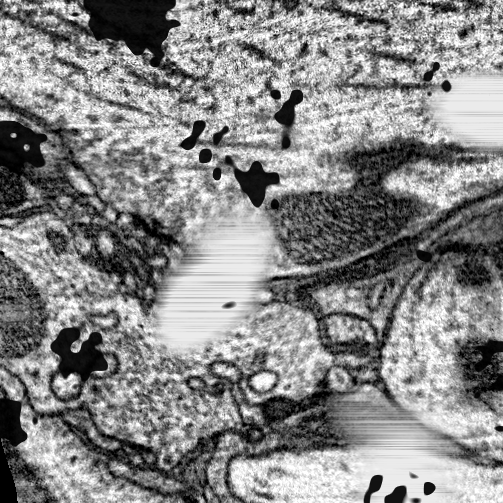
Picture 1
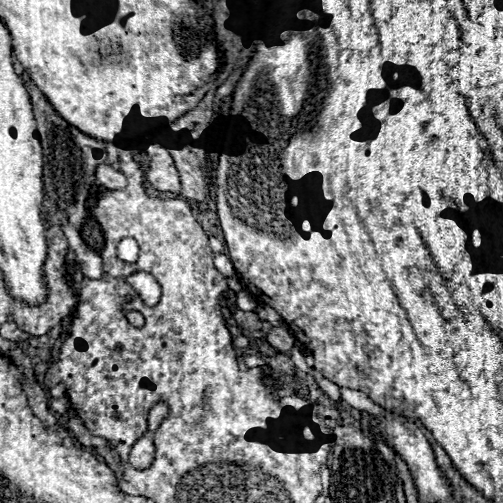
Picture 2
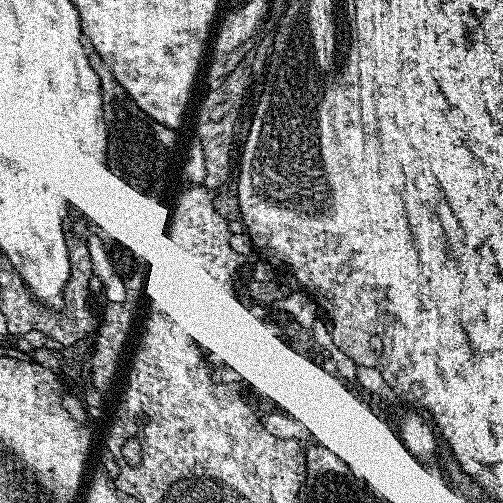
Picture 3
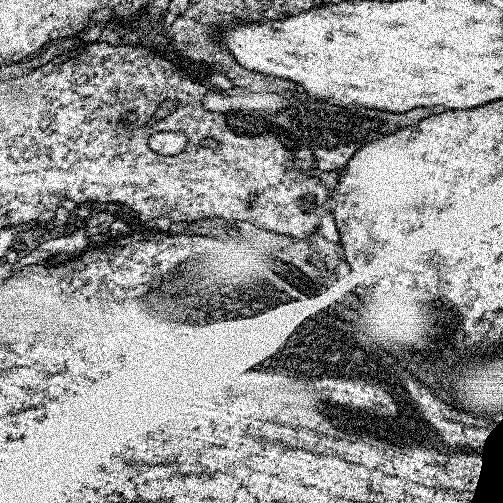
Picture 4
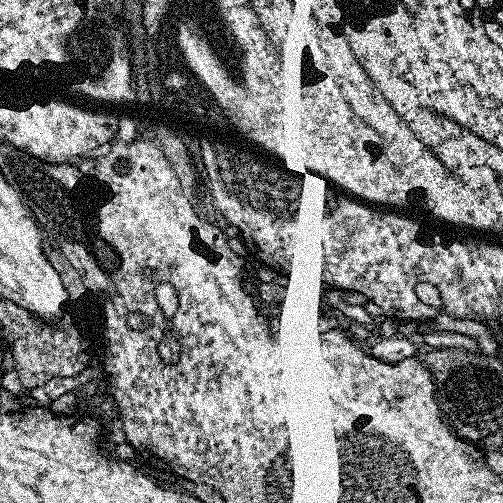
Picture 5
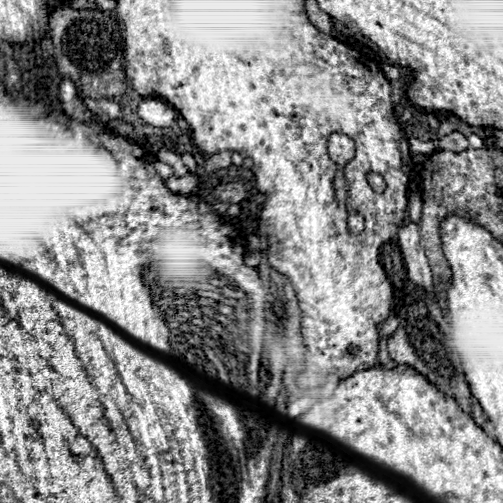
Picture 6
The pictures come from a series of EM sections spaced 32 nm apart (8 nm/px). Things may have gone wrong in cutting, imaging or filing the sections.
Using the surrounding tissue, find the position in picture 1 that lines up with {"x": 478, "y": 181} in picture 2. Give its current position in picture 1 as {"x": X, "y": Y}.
{"x": 262, "y": 20}

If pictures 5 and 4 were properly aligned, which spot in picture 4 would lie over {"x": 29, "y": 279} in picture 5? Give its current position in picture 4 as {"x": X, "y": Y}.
{"x": 287, "y": 49}

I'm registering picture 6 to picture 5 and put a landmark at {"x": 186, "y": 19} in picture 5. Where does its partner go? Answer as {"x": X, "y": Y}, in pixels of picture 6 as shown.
{"x": 234, "y": 449}

